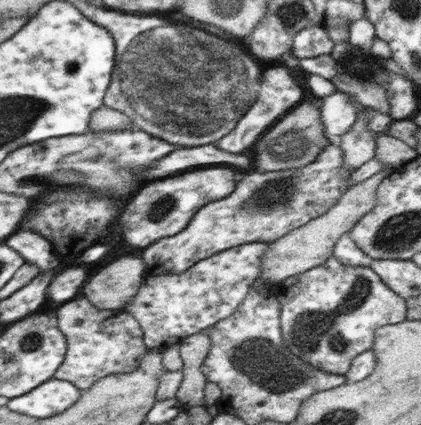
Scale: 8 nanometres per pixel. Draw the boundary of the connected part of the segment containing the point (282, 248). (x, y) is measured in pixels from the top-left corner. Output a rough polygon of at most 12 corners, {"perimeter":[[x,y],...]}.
{"perimeter":[[393,168],[348,188],[326,214],[273,240],[261,278],[278,283],[332,257],[376,206]]}

